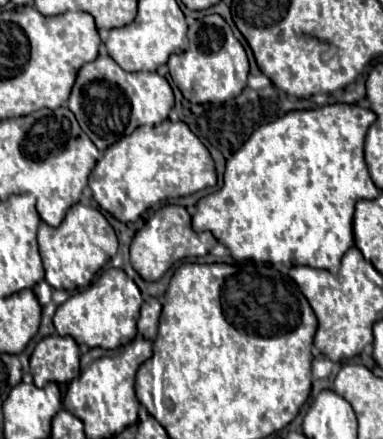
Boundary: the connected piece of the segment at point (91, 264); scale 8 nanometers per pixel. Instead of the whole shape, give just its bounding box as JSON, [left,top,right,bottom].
[38,203,118,291]

